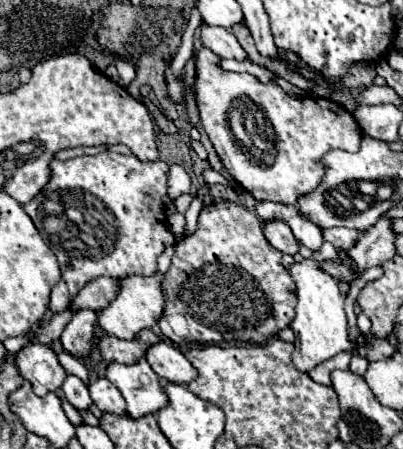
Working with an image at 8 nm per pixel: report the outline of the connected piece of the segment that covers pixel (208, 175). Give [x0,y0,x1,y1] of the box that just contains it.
[203,168,237,188]

